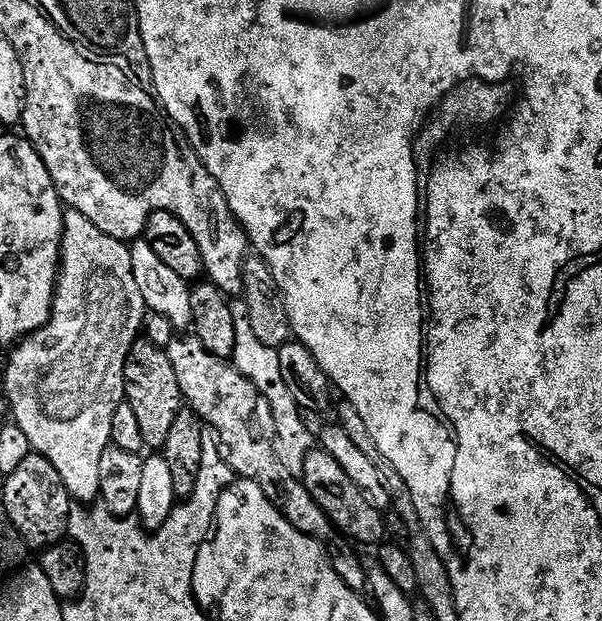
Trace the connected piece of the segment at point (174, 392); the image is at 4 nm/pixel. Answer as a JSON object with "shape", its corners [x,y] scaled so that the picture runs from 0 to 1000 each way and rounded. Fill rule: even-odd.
{"shape":[[[243,543],[231,544],[208,581],[204,620],[208,646],[228,671],[234,704],[241,704],[244,720],[269,723],[274,710],[281,710],[281,696],[287,692],[287,678],[294,678],[294,665],[307,655],[301,620],[294,620],[294,599],[281,583],[276,564]]]}

